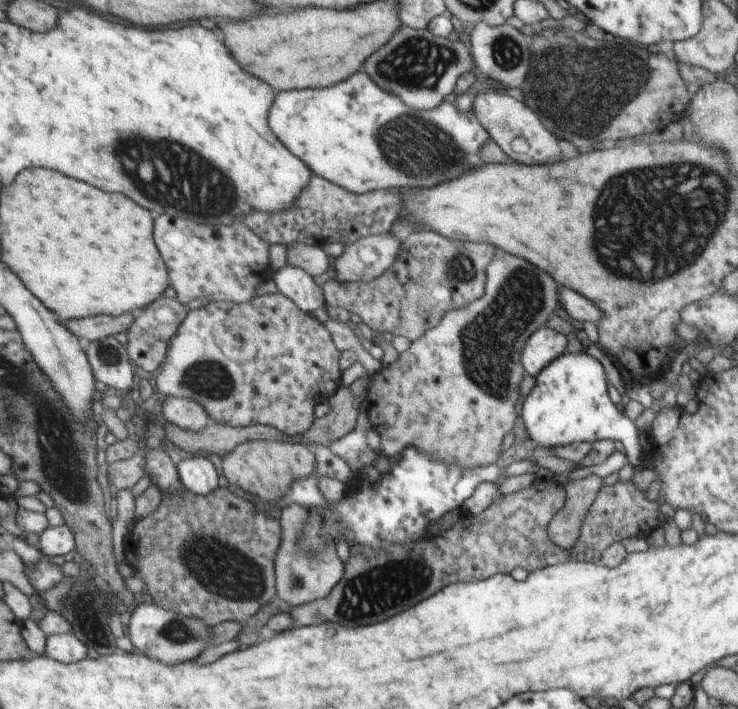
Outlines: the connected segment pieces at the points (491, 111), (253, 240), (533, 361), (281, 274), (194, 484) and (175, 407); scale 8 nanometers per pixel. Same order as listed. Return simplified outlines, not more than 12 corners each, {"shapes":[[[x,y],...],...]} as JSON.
{"shapes":[[[477,92],[471,110],[521,164],[559,158],[556,138],[525,104]],[[157,216],[184,304],[251,302],[269,243],[247,221]],[[544,326],[525,340],[525,376],[566,352],[565,335]],[[286,264],[271,278],[301,312],[324,306],[321,287]],[[205,456],[177,462],[183,484],[197,496],[215,496],[219,472]],[[167,398],[163,416],[175,426],[202,432],[212,419],[201,402]]]}

